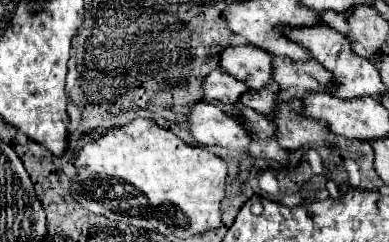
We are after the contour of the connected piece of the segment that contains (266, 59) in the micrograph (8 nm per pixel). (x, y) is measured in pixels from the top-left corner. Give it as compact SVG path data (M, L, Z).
M230 46L220 54L222 68L252 90L272 82L272 56L256 46Z

